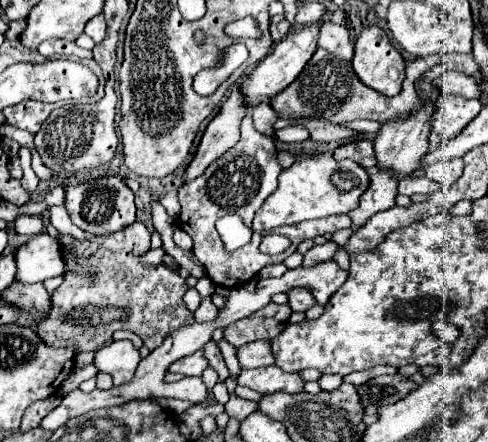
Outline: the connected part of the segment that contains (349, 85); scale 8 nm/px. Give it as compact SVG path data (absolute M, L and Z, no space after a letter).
M325 22L319 32L319 44L317 52L313 54L309 66L303 68L299 78L271 98L271 106L277 110L279 118L323 118L333 124L341 124L347 120L375 120L379 124L385 124L389 120L397 118L409 118L413 112L421 110L421 100L415 92L415 80L429 68L441 62L441 56L429 56L429 58L417 58L413 62L407 62L407 78L403 82L401 94L387 98L375 90L369 90L353 72L351 68L351 56L353 46L349 42L349 32L343 26Z

